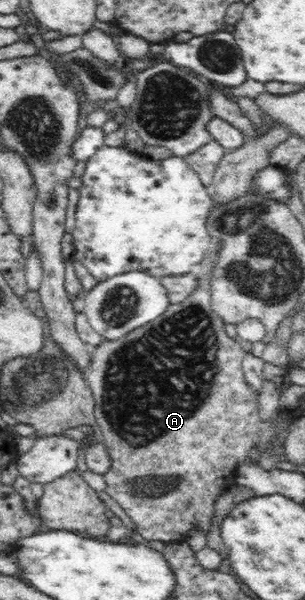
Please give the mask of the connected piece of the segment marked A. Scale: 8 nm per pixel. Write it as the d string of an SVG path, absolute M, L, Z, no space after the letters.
M213 241L213 246L200 262L201 272L196 276L196 287L190 297L185 298L181 303L170 304L156 319L126 332L116 341L103 339L95 347L95 352L93 352L90 361L90 368L85 372L86 383L90 386L90 391L95 400L95 423L102 430L101 434L103 434L103 440L100 443L104 446L109 457L109 468L107 468L107 472L102 474L103 479L105 479L105 494L108 494L117 504L120 504L125 514L133 522L134 530L139 536L143 537L142 540L147 542L160 540L166 544L170 541L185 541L192 528L193 530L195 528L202 530L203 534L207 535L207 532L211 530L213 518L217 516L217 509L215 509L214 504L217 504L221 494L227 492L231 486L235 486L237 464L241 464L247 459L251 444L255 444L257 440L261 440L261 444L263 444L263 440L271 434L271 426L267 424L267 420L259 420L259 416L257 416L257 410L255 410L256 393L249 390L249 386L245 384L243 368L241 368L241 380L239 380L237 366L243 366L242 362L246 352L236 339L229 337L229 334L225 331L223 320L220 320L215 312L211 310L209 282L218 250L223 250L223 247L223 242Z

